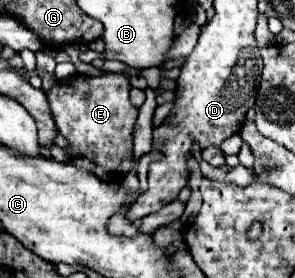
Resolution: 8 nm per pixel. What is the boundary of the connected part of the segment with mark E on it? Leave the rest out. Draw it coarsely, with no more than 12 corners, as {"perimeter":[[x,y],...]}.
{"perimeter":[[129,74],[47,90],[71,156],[125,174],[137,108]]}

